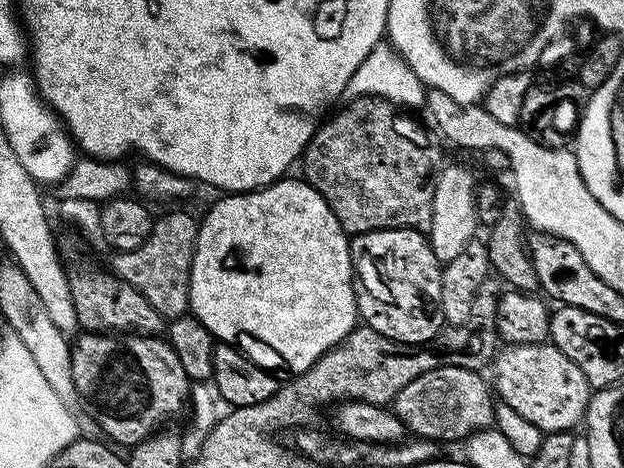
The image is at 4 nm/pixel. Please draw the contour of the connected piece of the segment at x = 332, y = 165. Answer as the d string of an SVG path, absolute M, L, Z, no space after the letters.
M355 97L348 104L346 109L339 110L337 114L334 112L313 132L303 154L304 180L315 187L323 199L327 199L327 207L331 207L335 219L339 219L347 235L380 229L418 229L420 233L428 234L435 183L443 168L442 142L432 132L429 134L413 118L416 116L412 112L388 101L386 97Z

